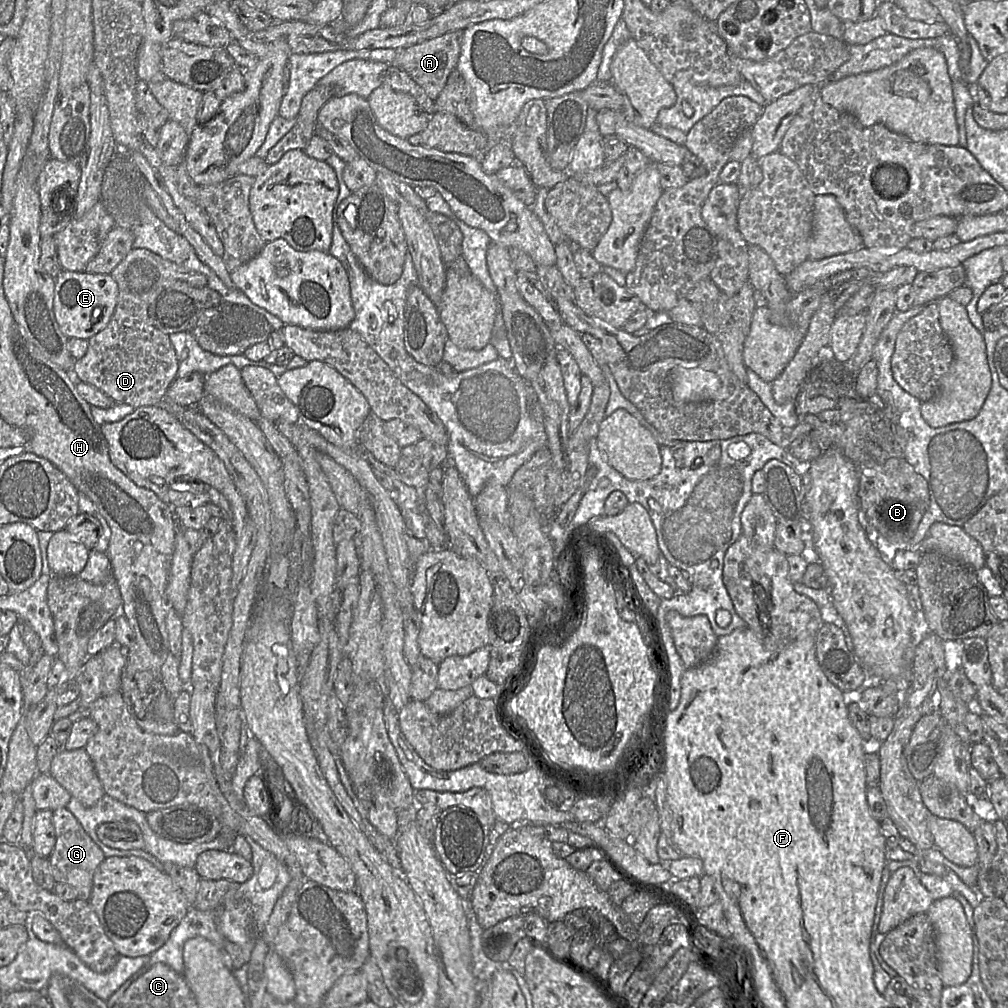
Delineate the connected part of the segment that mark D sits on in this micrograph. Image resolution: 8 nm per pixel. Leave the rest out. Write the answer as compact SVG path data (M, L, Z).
M133 248L110 273L118 285L118 298L115 311L108 325L99 333L88 339L86 354L77 359L70 372L76 381L91 384L111 397L116 403L125 403L135 408L155 406L164 400L167 390L177 378L179 361L169 334L153 325L149 308L167 280L179 280L196 288L207 285L205 275L163 259L159 255L142 248Z

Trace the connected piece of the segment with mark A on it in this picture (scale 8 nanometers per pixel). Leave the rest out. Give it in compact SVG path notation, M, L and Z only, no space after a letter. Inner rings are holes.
M458 30L407 48L396 49L398 52L391 65L403 69L430 98L436 99L449 75L457 68L462 38L463 32Z

